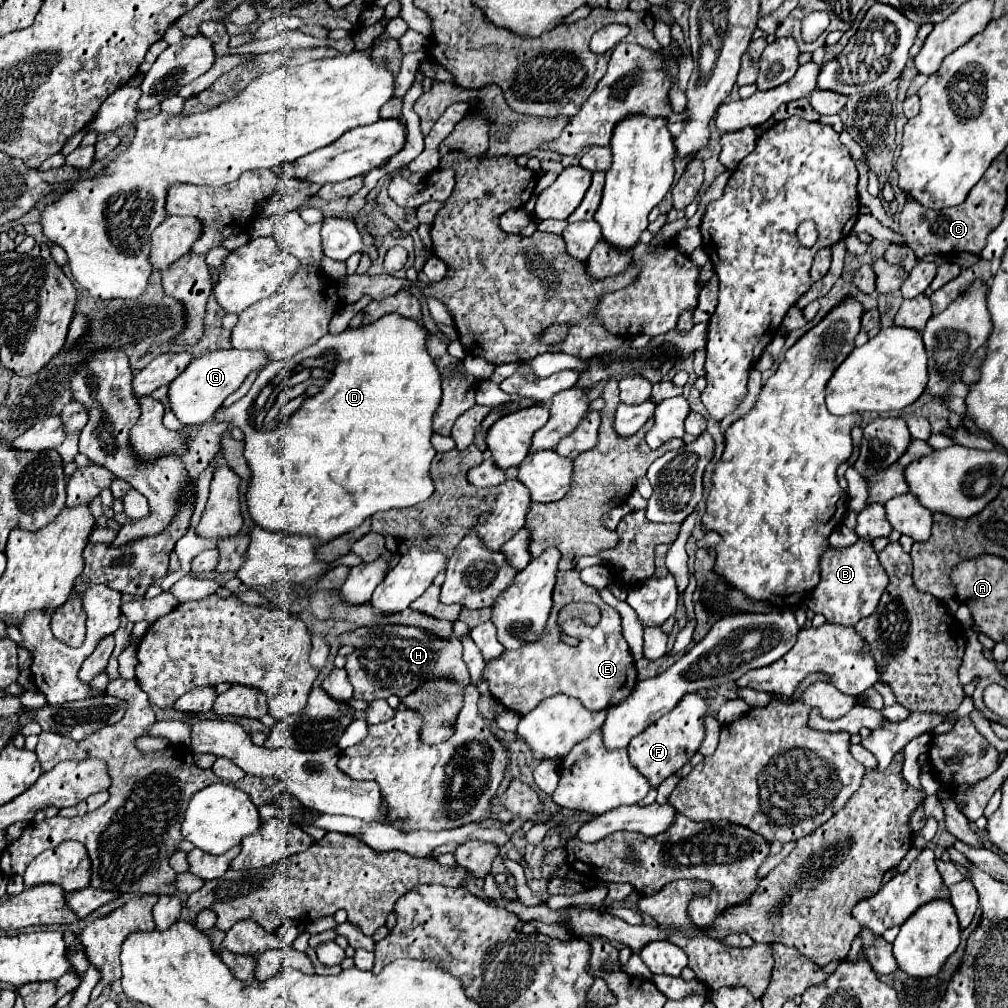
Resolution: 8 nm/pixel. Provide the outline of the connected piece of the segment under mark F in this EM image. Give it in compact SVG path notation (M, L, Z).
M689 693L683 697L683 701L657 719L653 725L649 725L643 733L635 735L629 743L629 759L633 767L637 767L639 773L651 783L653 789L657 789L669 775L677 773L699 749L699 743L703 741L703 717L707 711L707 701L699 693Z

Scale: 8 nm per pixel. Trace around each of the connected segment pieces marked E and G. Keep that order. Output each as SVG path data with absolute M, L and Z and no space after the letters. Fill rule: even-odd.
M571 569L557 573L557 583L553 589L553 611L545 635L517 651L503 651L503 655L489 661L485 667L485 681L489 683L491 695L505 709L519 715L533 711L543 699L559 693L579 699L581 705L589 711L601 711L621 703L631 695L637 683L637 671L629 647L621 635L619 613L613 607L607 611L607 605L597 595L597 589L585 585L579 577L579 571ZM575 601L589 601L599 605L601 621L597 627L589 627L581 619L573 619L573 637L577 637L579 643L577 647L569 647L561 639L561 635L567 633L567 627L563 627L557 619L559 611Z
M213 351L203 355L201 359L195 359L187 365L187 369L169 385L167 397L169 407L177 415L177 419L183 425L195 425L209 419L223 401L241 387L241 383L247 379L251 371L259 371L267 363L265 355L261 351Z

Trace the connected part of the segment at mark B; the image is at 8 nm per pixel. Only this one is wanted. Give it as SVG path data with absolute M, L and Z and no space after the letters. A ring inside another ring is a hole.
M859 539L855 545L845 549L827 549L827 553L821 559L821 581L807 595L805 605L813 613L825 615L827 623L855 625L857 621L869 617L875 611L885 587L887 575L879 565L877 553L873 551L873 543Z

